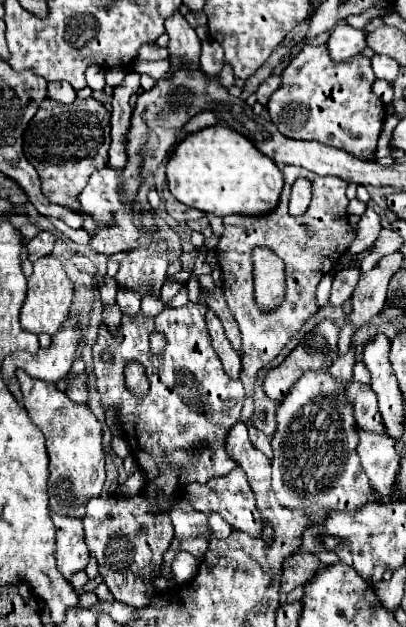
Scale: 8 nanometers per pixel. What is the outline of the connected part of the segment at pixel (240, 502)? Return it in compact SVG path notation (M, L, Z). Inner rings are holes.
M236 466L224 478L216 478L216 480L210 480L206 484L200 484L200 482L188 484L182 490L182 496L188 498L188 502L192 504L194 510L204 512L204 514L220 514L230 524L230 528L246 532L252 538L260 538L260 534L262 534L262 518L258 516L254 494L252 494L252 490L248 486L248 480L246 480L246 472L240 466Z

